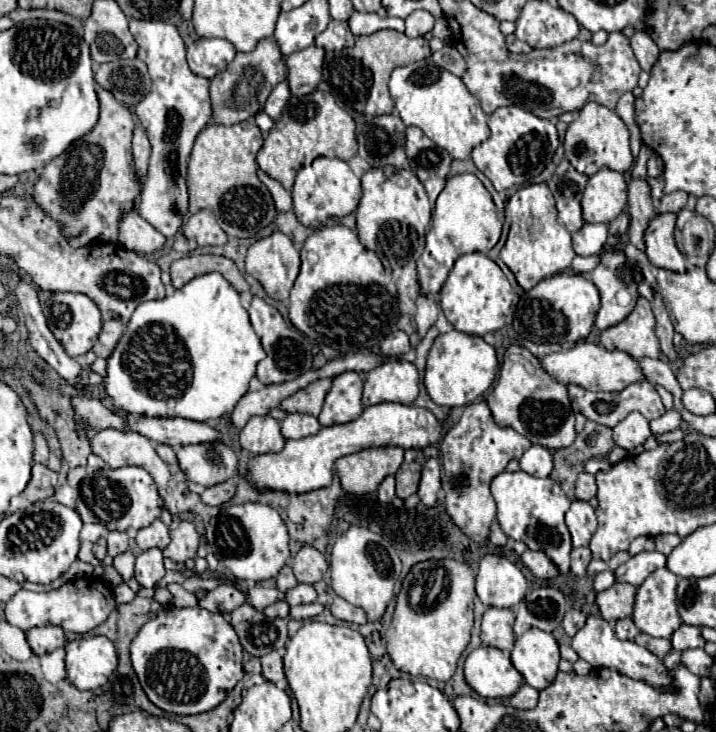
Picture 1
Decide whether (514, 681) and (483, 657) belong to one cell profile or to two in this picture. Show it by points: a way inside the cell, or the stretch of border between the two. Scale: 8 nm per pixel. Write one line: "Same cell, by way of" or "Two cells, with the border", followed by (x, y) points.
Same cell, by way of (489, 668)

